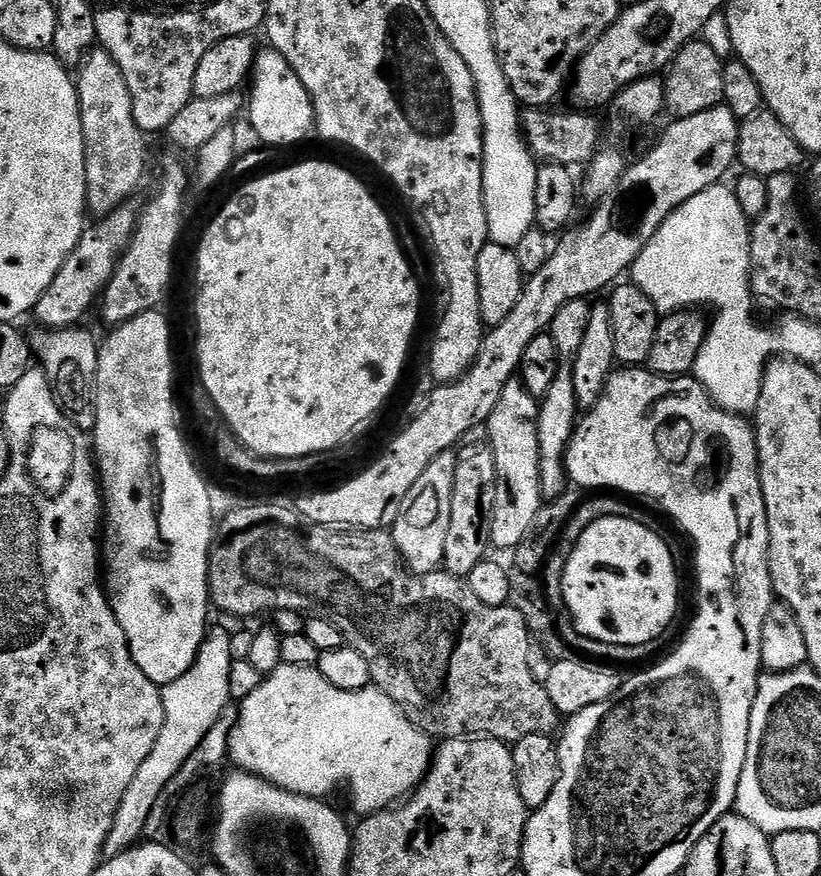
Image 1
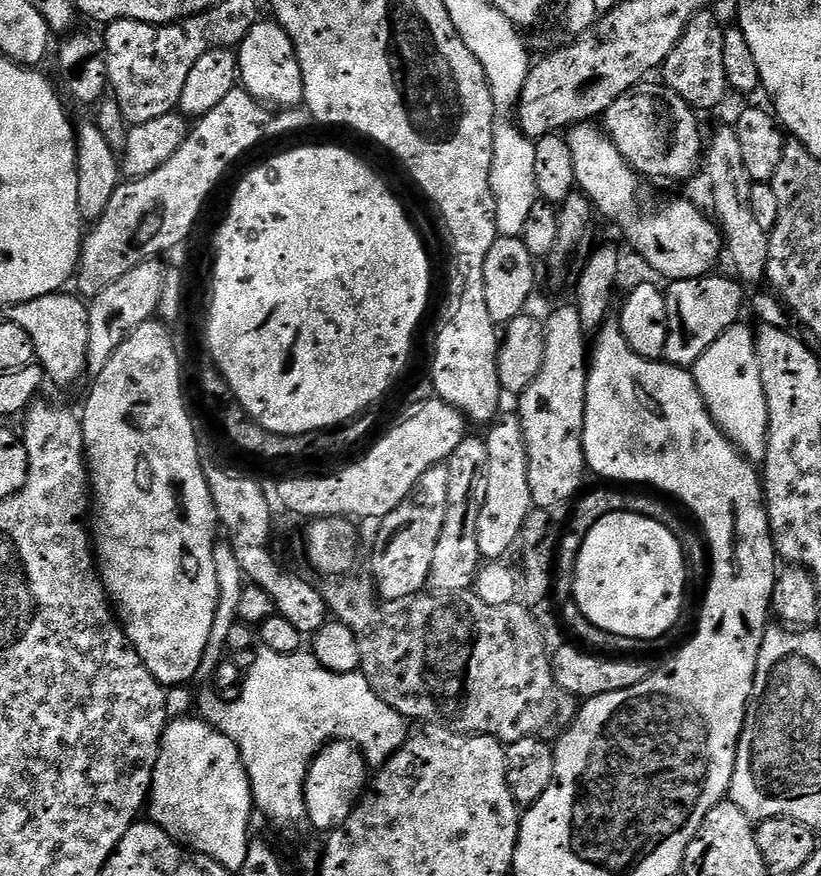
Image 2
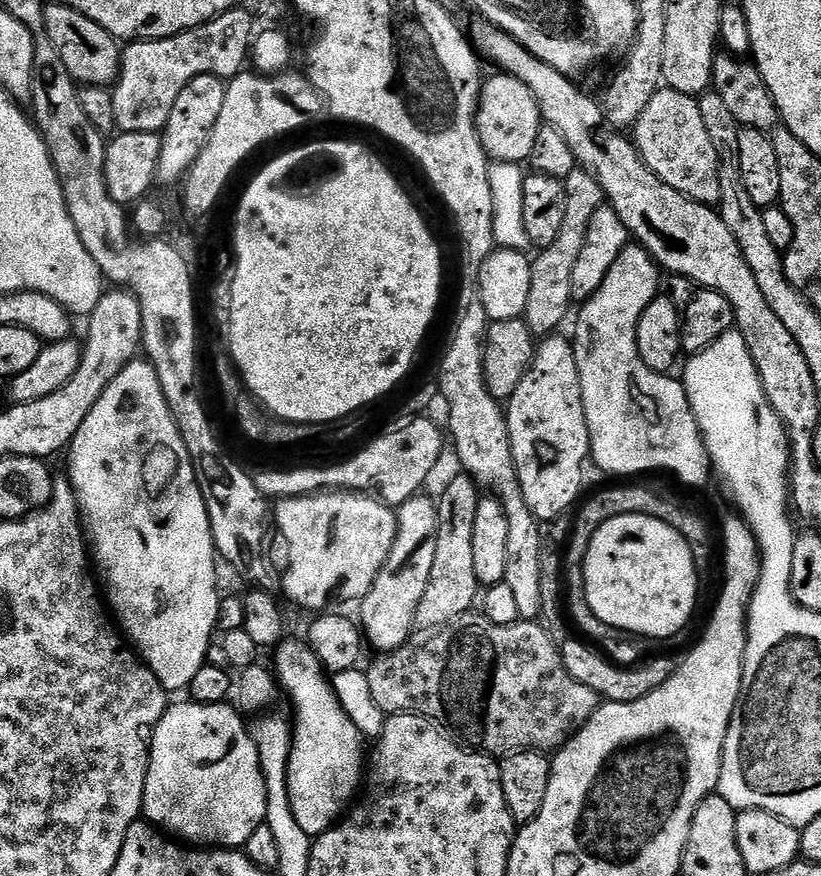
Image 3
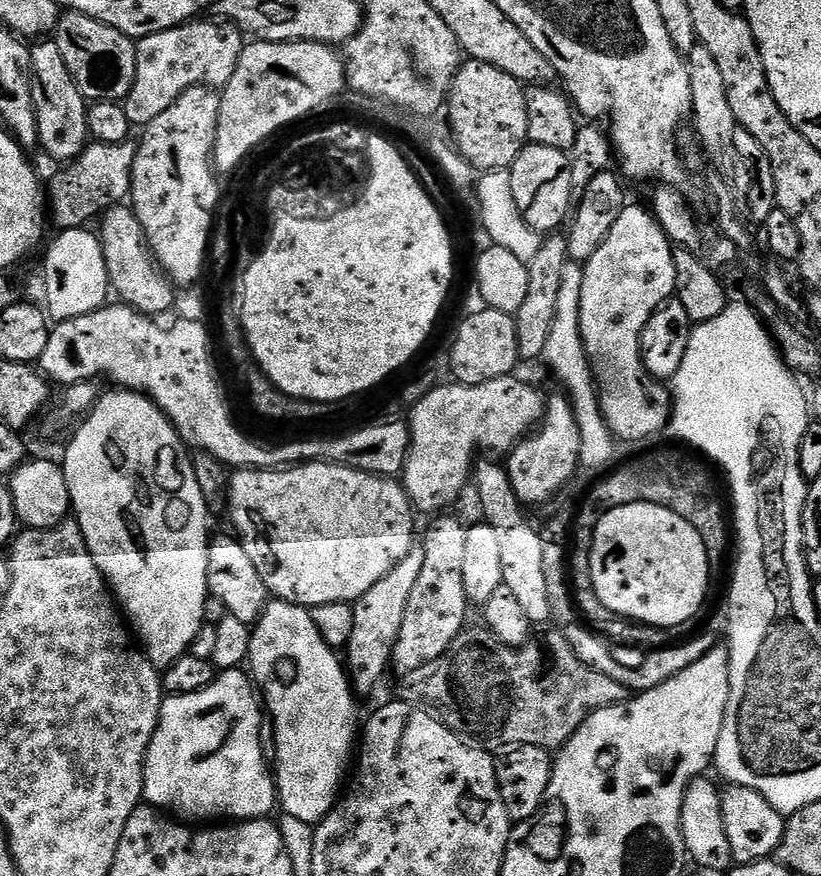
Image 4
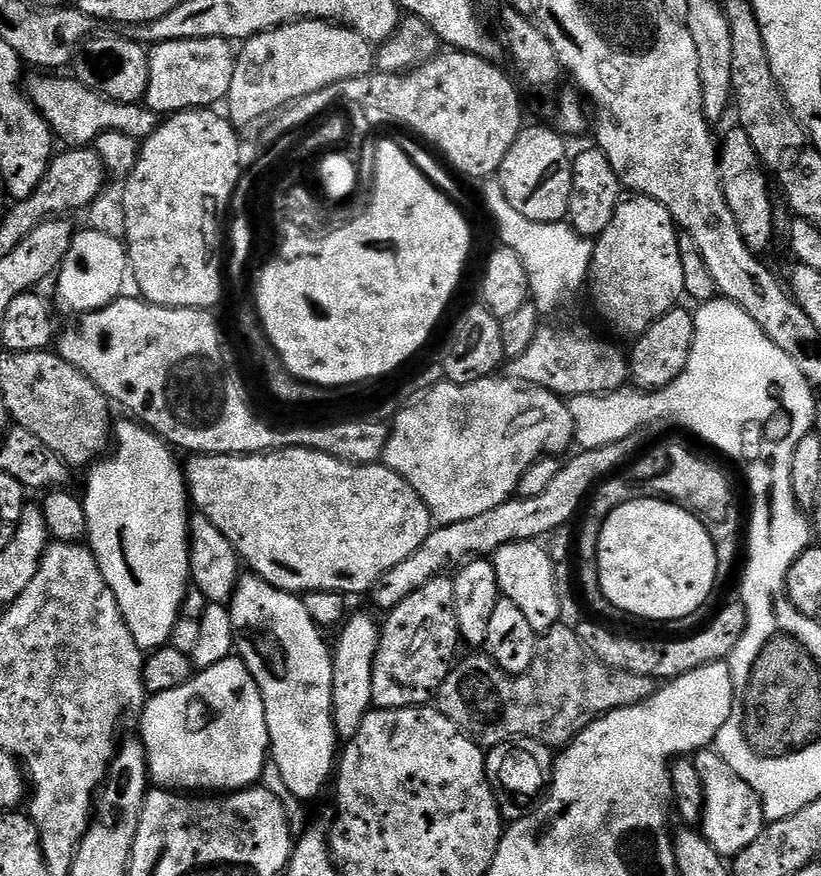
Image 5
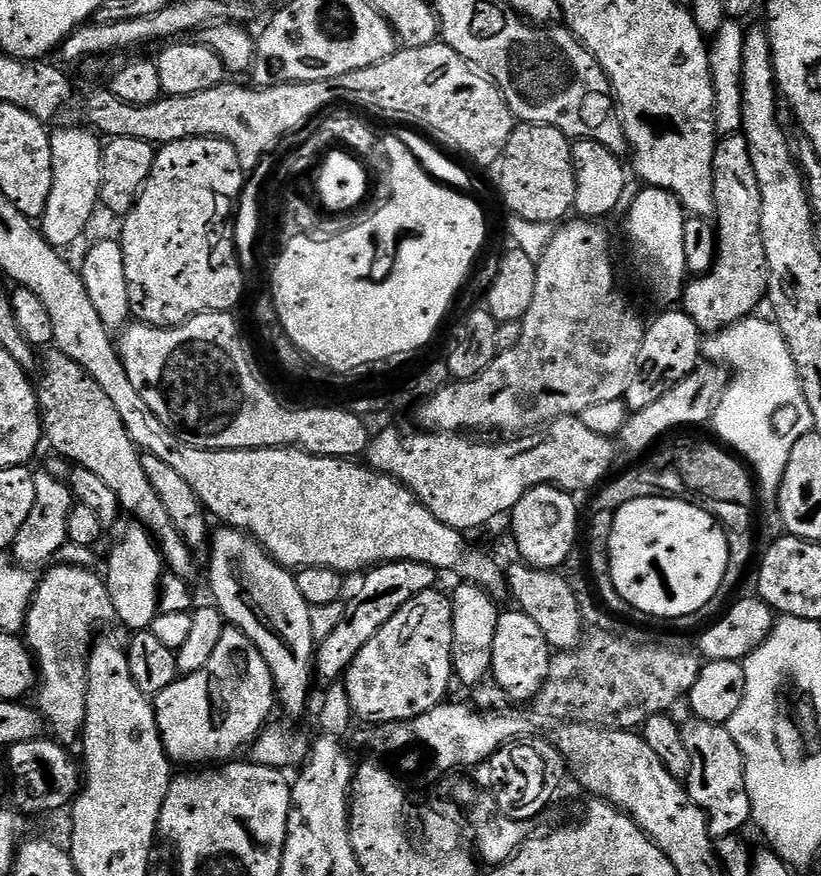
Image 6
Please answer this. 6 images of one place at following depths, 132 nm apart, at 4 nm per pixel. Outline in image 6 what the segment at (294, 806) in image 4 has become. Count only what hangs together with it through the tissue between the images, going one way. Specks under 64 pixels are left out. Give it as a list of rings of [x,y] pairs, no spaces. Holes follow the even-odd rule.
[[[227,526],[217,527],[210,540],[212,561],[208,572],[212,575],[212,596],[215,607],[231,627],[237,628],[266,658],[266,666],[272,671],[272,683],[276,686],[279,707],[288,708],[292,716],[300,716],[308,704],[308,691],[314,681],[314,641],[311,634],[311,607],[298,591],[298,582],[289,569],[283,568],[277,560],[272,559],[257,540],[247,532]]]

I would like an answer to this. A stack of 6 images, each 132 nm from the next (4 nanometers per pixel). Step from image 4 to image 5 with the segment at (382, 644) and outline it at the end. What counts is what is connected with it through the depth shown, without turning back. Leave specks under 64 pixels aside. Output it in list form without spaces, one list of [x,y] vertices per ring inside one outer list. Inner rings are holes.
[[[368,612],[349,615],[339,629],[340,637],[331,649],[332,669],[334,670],[334,690],[332,691],[332,717],[336,735],[347,742],[358,734],[362,718],[373,711],[372,691],[374,690],[374,666],[380,649],[380,630],[382,624]]]

